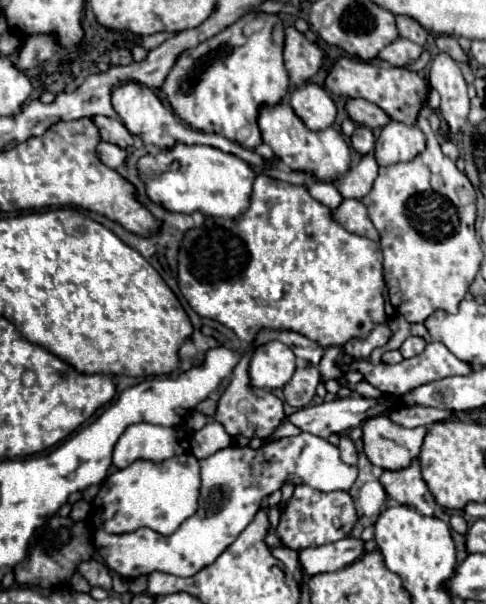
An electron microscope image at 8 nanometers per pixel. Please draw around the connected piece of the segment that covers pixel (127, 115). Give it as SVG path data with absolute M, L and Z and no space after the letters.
M128 81L128 83L122 83L122 85L114 87L114 89L112 89L112 105L114 105L116 113L120 115L122 123L126 125L126 129L128 129L132 135L138 135L142 141L148 141L148 143L156 145L158 149L168 149L168 147L172 147L176 141L186 143L186 145L198 143L198 145L216 147L216 149L220 149L220 151L224 151L224 153L232 153L232 155L236 155L236 157L244 159L244 161L250 163L250 165L258 165L258 167L262 167L262 169L266 167L266 159L260 157L256 151L242 149L238 143L232 143L232 141L228 141L228 139L224 139L224 137L220 137L220 135L214 135L214 133L212 133L212 135L206 135L206 133L200 133L200 131L194 131L194 129L184 127L184 125L180 123L180 119L178 119L172 111L168 111L168 109L162 105L162 101L154 95L152 89L148 89L148 87L140 85L140 83L136 83L136 81Z

